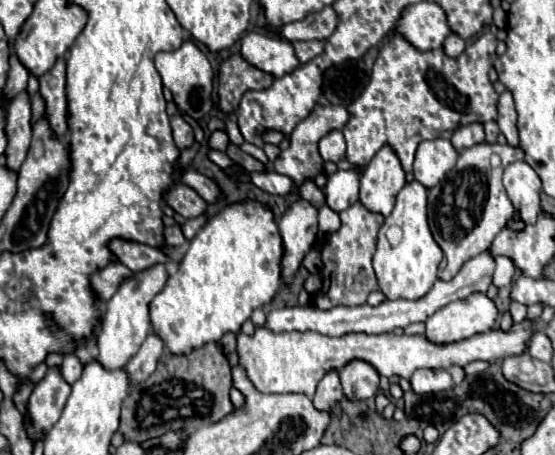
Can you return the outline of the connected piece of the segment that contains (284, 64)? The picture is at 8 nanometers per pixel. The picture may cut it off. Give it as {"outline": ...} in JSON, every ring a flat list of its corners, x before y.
{"outline":[[248,31,242,37,240,55,252,67,264,73,270,73,274,77,282,77,284,73,290,73,300,65,288,41,274,39,262,33,254,33,254,31]]}

